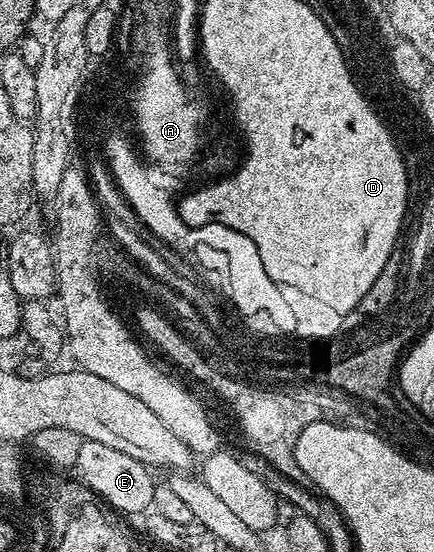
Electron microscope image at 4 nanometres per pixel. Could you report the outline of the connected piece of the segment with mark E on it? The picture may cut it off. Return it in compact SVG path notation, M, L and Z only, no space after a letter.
M84 440L79 448L79 457L75 473L98 498L111 508L124 515L131 513L144 514L153 504L155 495L155 473L148 465L139 463L139 459L131 459L124 451L115 451L115 447L107 447L107 443Z

